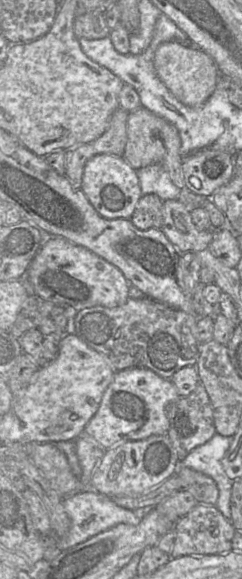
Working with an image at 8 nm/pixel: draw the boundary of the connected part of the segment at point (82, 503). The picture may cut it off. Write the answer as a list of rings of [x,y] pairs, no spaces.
[[[84,488],[65,497],[71,527],[61,539],[61,549],[80,544],[119,524],[137,525],[141,513],[118,506],[112,498]]]

